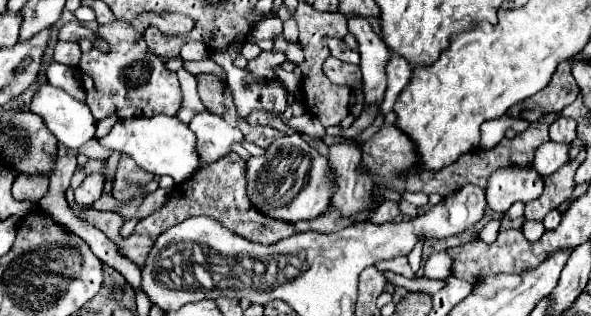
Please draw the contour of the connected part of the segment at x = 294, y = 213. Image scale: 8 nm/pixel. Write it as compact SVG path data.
M300 134L280 136L262 156L248 158L246 184L246 194L256 210L268 218L278 218L290 224L298 220L312 220L326 212L326 206L336 190L326 158L310 148Z

